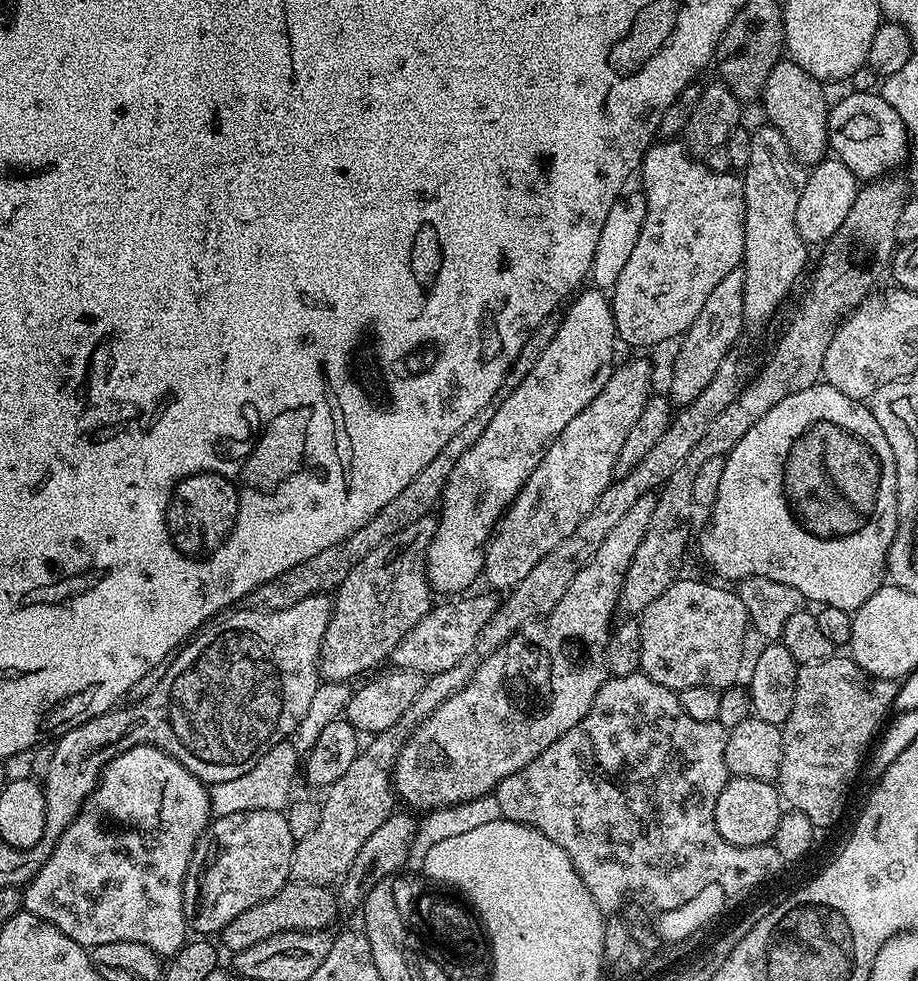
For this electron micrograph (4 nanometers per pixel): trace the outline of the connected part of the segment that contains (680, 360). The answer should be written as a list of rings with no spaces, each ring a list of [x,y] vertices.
[[[743,267],[730,270],[718,286],[706,298],[706,303],[702,305],[702,311],[698,318],[689,326],[679,341],[680,349],[676,352],[676,361],[672,364],[672,377],[668,380],[667,395],[673,405],[683,406],[694,402],[706,386],[710,386],[710,378],[718,374],[718,366],[726,358],[726,354],[737,347],[736,339],[740,336],[740,331],[745,331],[744,322],[744,270]]]

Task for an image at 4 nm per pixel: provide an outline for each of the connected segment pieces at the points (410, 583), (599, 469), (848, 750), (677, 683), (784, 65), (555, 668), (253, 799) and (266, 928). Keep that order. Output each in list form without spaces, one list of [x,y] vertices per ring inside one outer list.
[[[432,514],[418,518],[418,522],[406,526],[406,530],[382,542],[382,546],[370,550],[370,554],[366,554],[366,558],[362,558],[362,562],[358,562],[358,566],[354,566],[354,570],[350,570],[335,589],[332,617],[320,647],[320,674],[325,681],[352,682],[363,672],[371,673],[371,668],[387,661],[411,628],[434,607],[434,589],[428,582],[426,553],[436,534],[437,523],[437,517]]]
[[[628,360],[624,365],[617,367],[612,373],[612,377],[606,382],[602,394],[582,410],[582,414],[577,414],[571,422],[566,422],[562,434],[548,449],[538,462],[538,466],[530,474],[530,478],[524,483],[524,489],[516,495],[510,507],[505,511],[498,524],[498,531],[489,539],[484,554],[483,579],[488,579],[488,584],[492,588],[504,588],[511,590],[515,588],[554,546],[558,546],[574,530],[578,530],[578,522],[594,510],[598,498],[608,489],[616,476],[616,463],[618,454],[622,450],[622,442],[626,442],[626,434],[630,434],[630,426],[638,422],[638,417],[642,415],[642,410],[648,401],[650,387],[652,384],[652,368],[644,360]]]
[[[834,654],[828,660],[797,667],[794,710],[780,728],[781,797],[789,809],[806,814],[817,830],[835,822],[848,787],[853,787],[865,763],[864,751],[869,751],[893,711],[898,687],[897,681],[871,676],[855,660],[844,656]]]
[[[677,578],[639,614],[638,623],[642,638],[640,671],[654,682],[673,690],[703,684],[723,690],[737,683],[736,675],[744,660],[744,635],[750,632],[746,606],[742,606],[739,591],[732,589],[731,592],[704,580]]]
[[[782,58],[770,70],[770,78],[766,78],[762,105],[768,111],[767,123],[777,128],[786,138],[786,146],[805,166],[815,166],[825,159],[829,151],[828,115],[830,101],[824,97],[825,85],[816,80],[802,66],[793,60]]]
[[[653,493],[642,494],[638,502],[626,510],[626,518],[622,518],[622,522],[618,522],[618,526],[606,534],[606,542],[598,546],[596,553],[588,559],[588,564],[574,574],[558,606],[554,606],[547,616],[534,619],[519,628],[506,643],[487,653],[476,672],[474,668],[469,675],[462,690],[446,698],[446,702],[442,702],[434,714],[421,720],[412,729],[392,769],[394,791],[403,803],[405,800],[409,804],[409,809],[421,808],[421,813],[427,814],[433,808],[470,802],[474,798],[495,793],[496,787],[510,778],[510,774],[534,762],[534,758],[538,758],[546,746],[558,742],[558,738],[562,738],[570,726],[578,726],[578,722],[586,718],[598,690],[610,676],[608,667],[604,665],[604,647],[608,645],[608,633],[614,624],[612,615],[617,615],[627,568],[650,526],[656,499]]]
[[[289,739],[287,740],[282,740],[278,743],[275,744],[275,746],[271,747],[270,750],[264,752],[262,758],[258,760],[256,763],[256,766],[253,768],[253,770],[246,771],[246,773],[242,774],[241,777],[239,778],[232,778],[229,782],[220,782],[216,783],[214,785],[211,785],[209,787],[209,796],[211,798],[211,808],[212,808],[212,813],[215,817],[217,816],[225,816],[226,814],[236,814],[236,813],[244,813],[246,810],[274,810],[274,811],[283,811],[288,804],[291,803],[293,794],[292,793],[292,786],[294,784],[294,780],[296,778],[296,772],[298,776],[298,771],[300,768],[300,755],[298,754],[297,750],[295,750],[295,746],[293,741],[290,741]]]
[[[289,882],[284,885],[282,890],[278,890],[278,894],[274,894],[274,898],[266,898],[266,902],[258,902],[254,906],[250,906],[250,910],[242,910],[242,914],[238,914],[238,918],[234,918],[234,922],[230,922],[220,931],[218,934],[219,943],[221,945],[224,943],[229,948],[229,953],[235,954],[246,950],[246,946],[254,946],[254,942],[274,938],[274,934],[282,934],[283,932],[318,932],[327,929],[329,927],[327,924],[336,916],[337,897],[334,892],[334,897],[332,897],[332,892],[331,887],[323,884]]]

